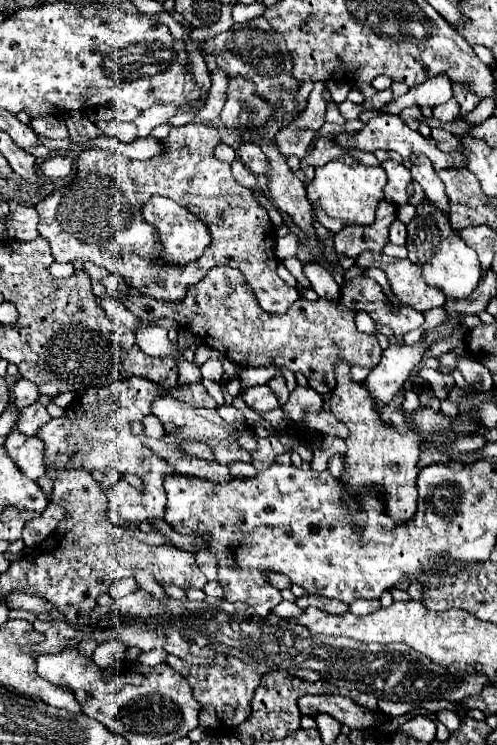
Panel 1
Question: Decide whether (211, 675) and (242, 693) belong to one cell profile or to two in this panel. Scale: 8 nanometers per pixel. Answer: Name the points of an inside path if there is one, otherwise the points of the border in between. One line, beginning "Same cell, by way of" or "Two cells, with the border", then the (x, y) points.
Same cell, by way of (239, 689)

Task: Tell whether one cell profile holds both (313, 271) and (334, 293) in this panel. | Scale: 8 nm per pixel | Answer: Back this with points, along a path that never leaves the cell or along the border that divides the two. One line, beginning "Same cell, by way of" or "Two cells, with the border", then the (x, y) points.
Same cell, by way of (322, 282)

